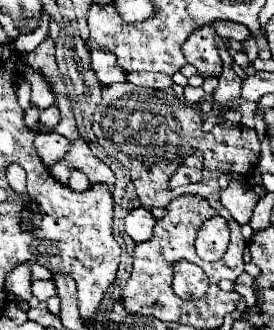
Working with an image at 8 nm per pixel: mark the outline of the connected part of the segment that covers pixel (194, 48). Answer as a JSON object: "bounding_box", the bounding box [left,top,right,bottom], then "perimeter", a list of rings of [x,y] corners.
{"bounding_box":[181,24,221,78],"perimeter":[[[209,24],[191,32],[191,36],[181,46],[187,62],[193,64],[203,78],[219,76],[221,58],[219,58],[219,48],[215,44],[215,36],[217,36],[215,28],[213,24]]]}

